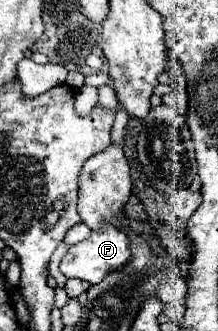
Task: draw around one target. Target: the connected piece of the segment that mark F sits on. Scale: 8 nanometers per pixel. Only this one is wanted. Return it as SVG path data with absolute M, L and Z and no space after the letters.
M106 226L104 230L92 232L92 236L88 240L70 246L70 250L66 252L66 256L60 262L60 272L66 278L80 278L90 284L98 284L106 278L106 274L122 270L130 262L130 258L132 258L132 250L130 250L128 234L124 234L116 226Z

